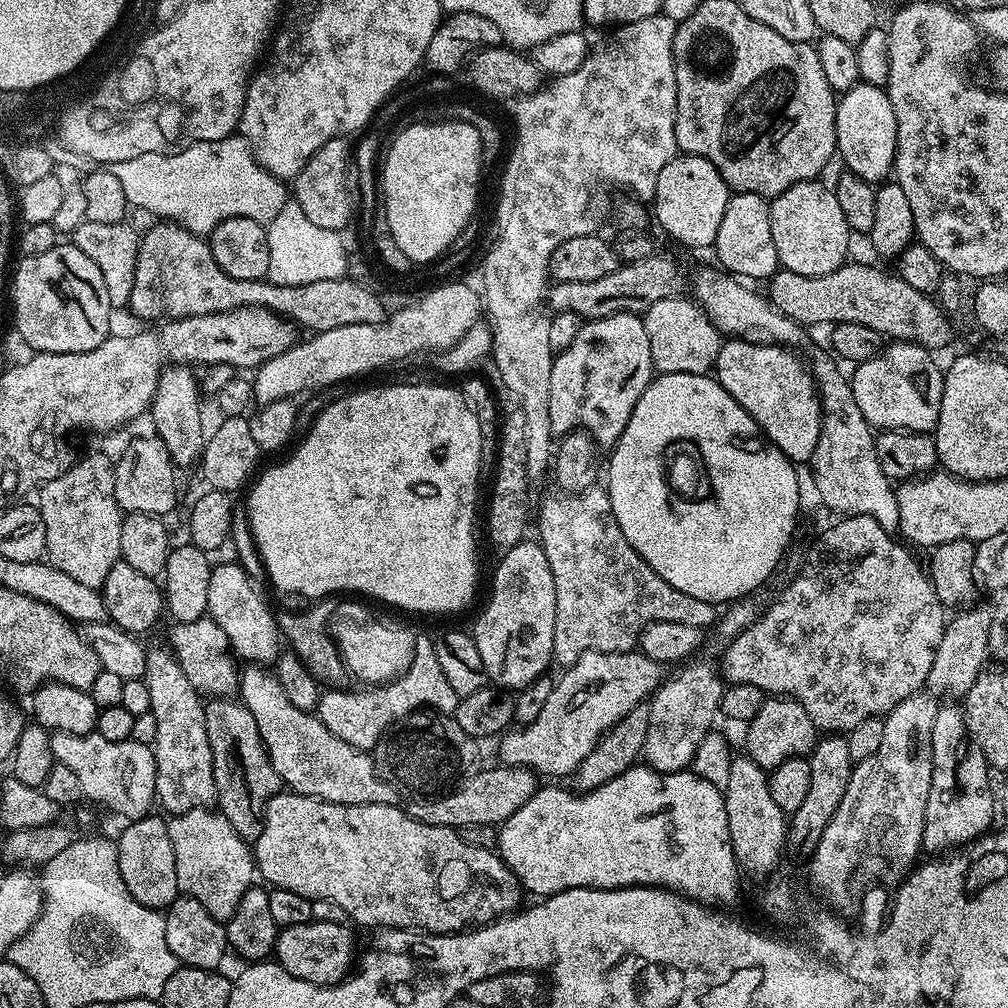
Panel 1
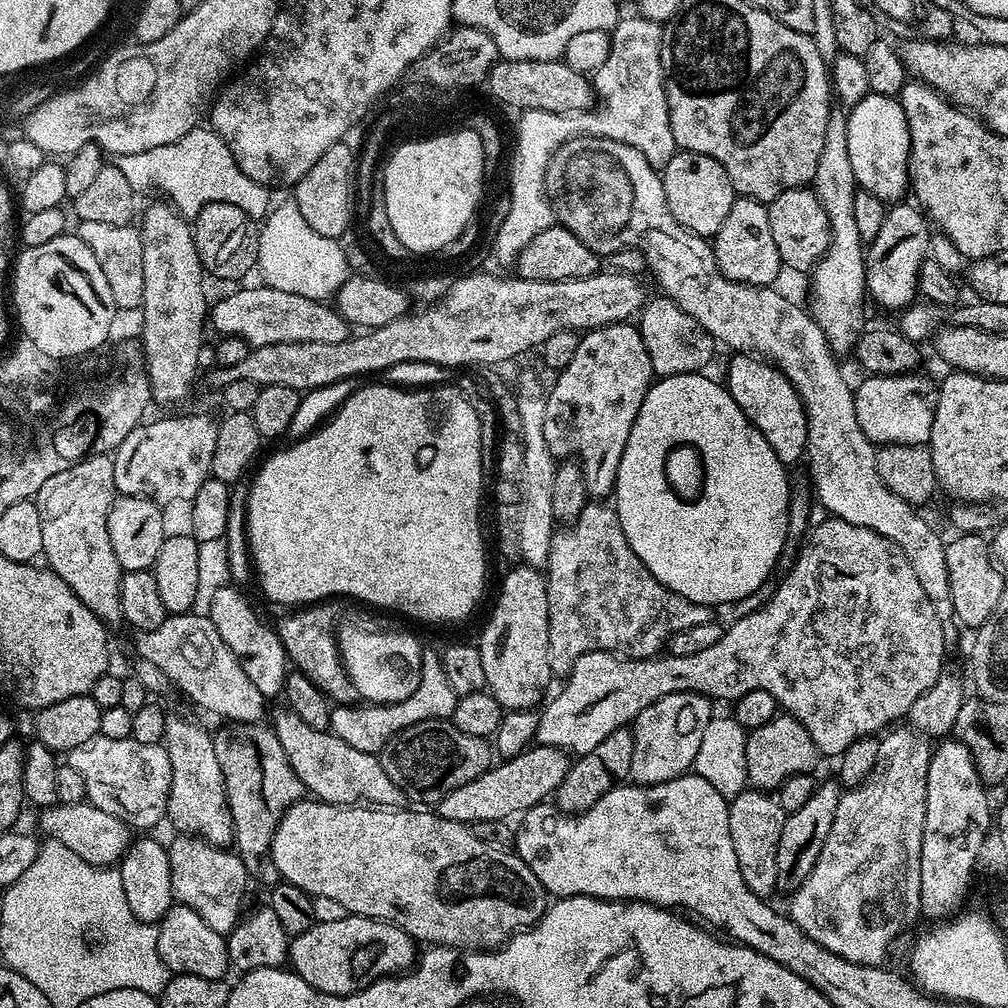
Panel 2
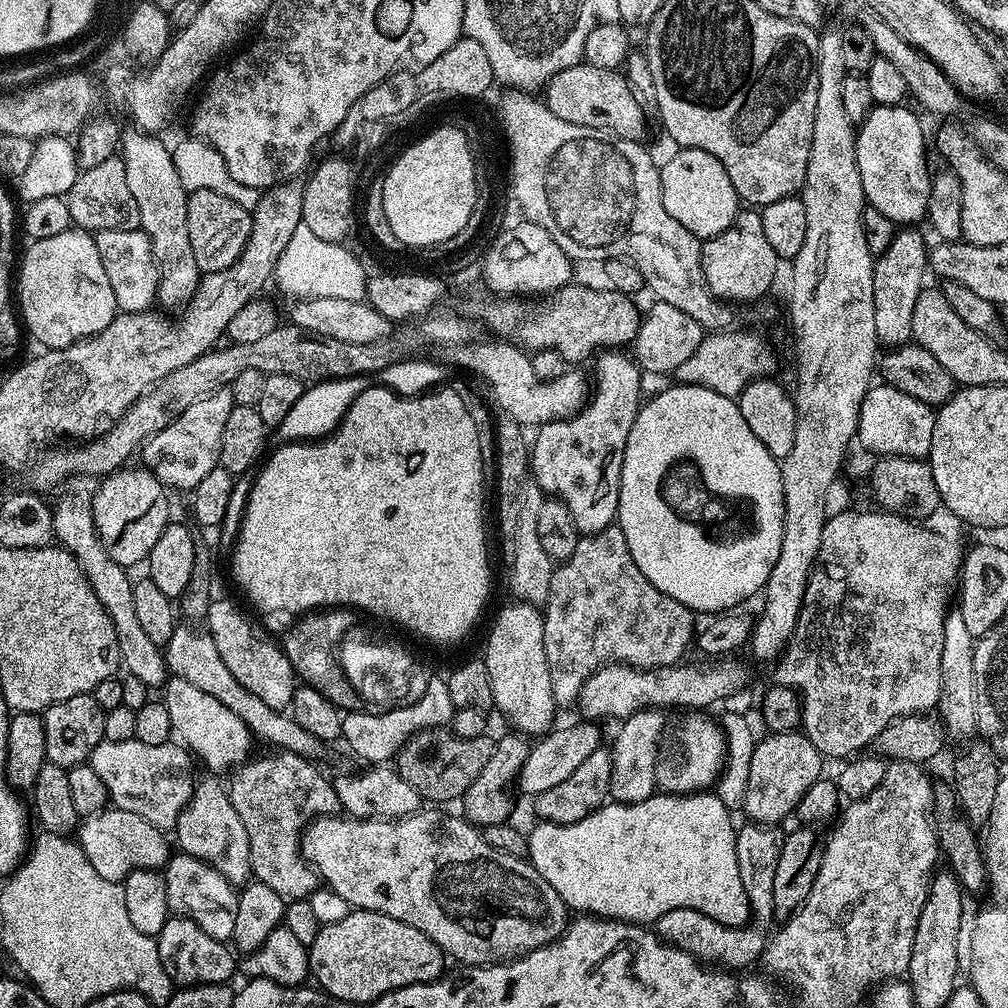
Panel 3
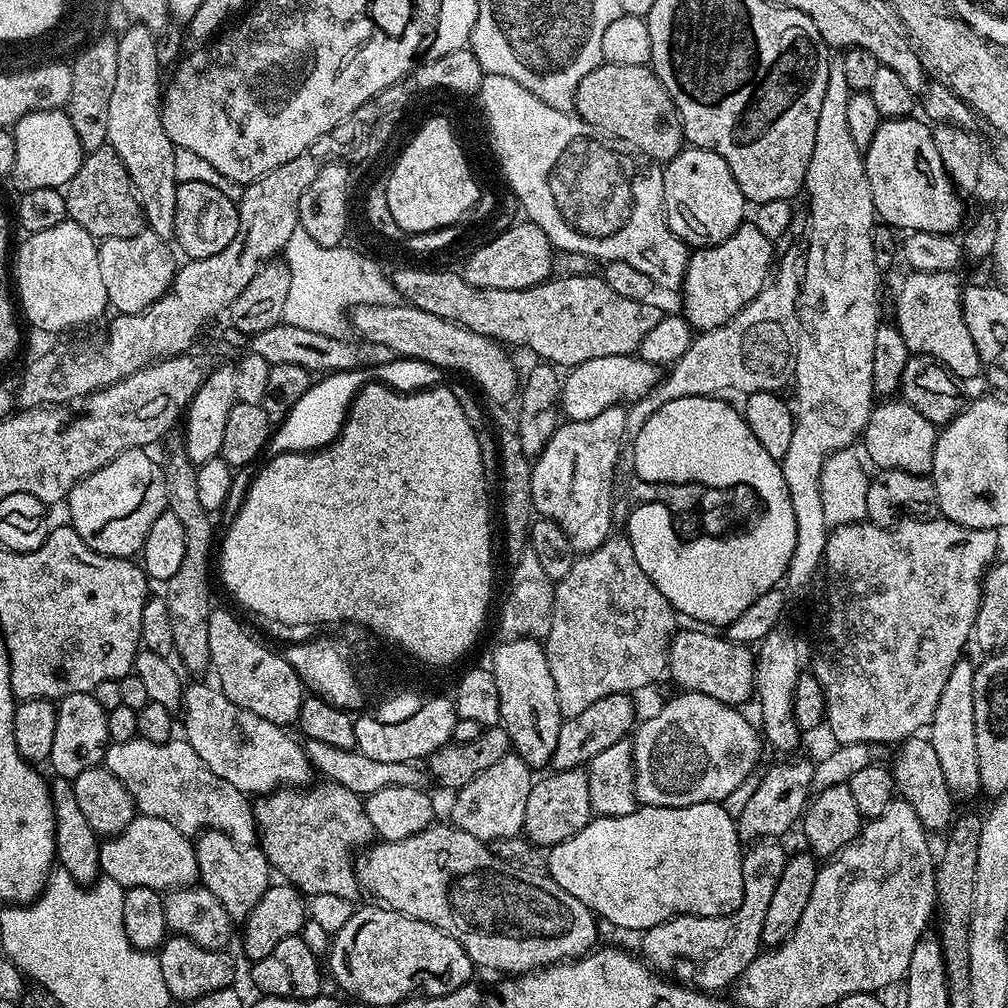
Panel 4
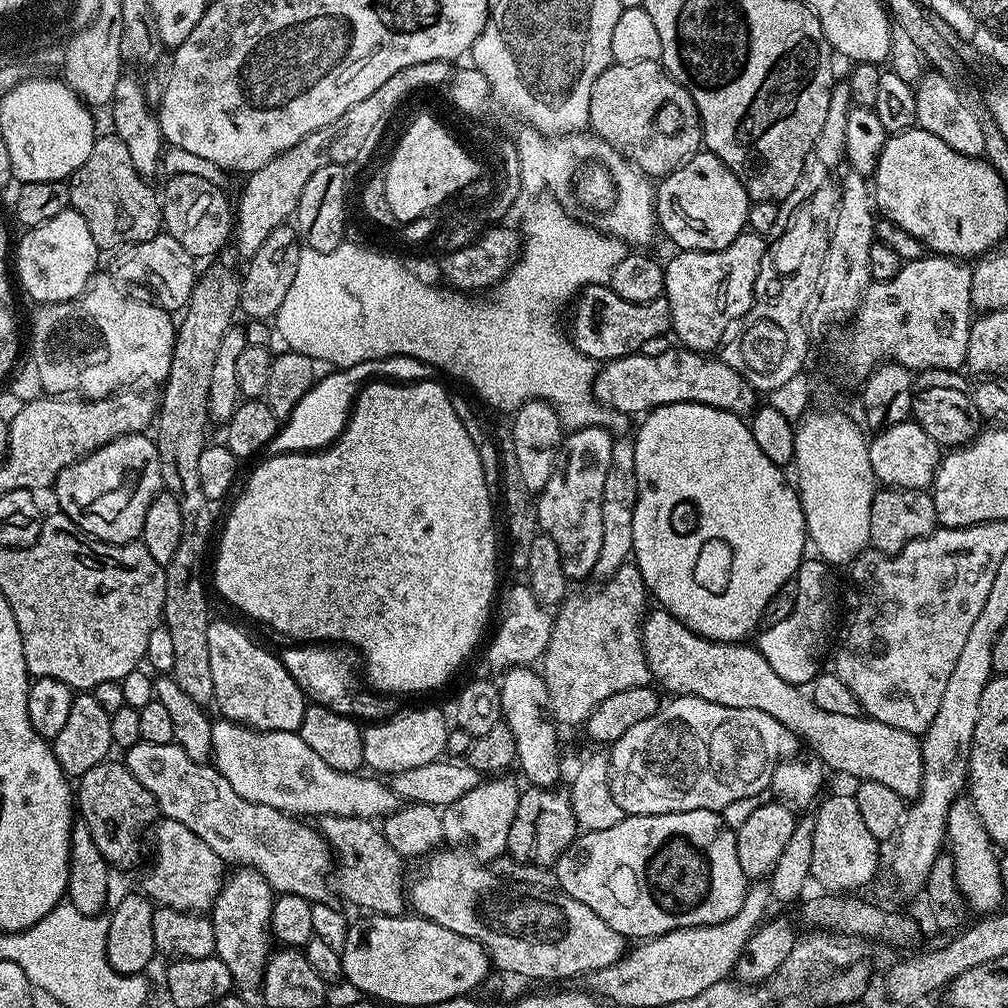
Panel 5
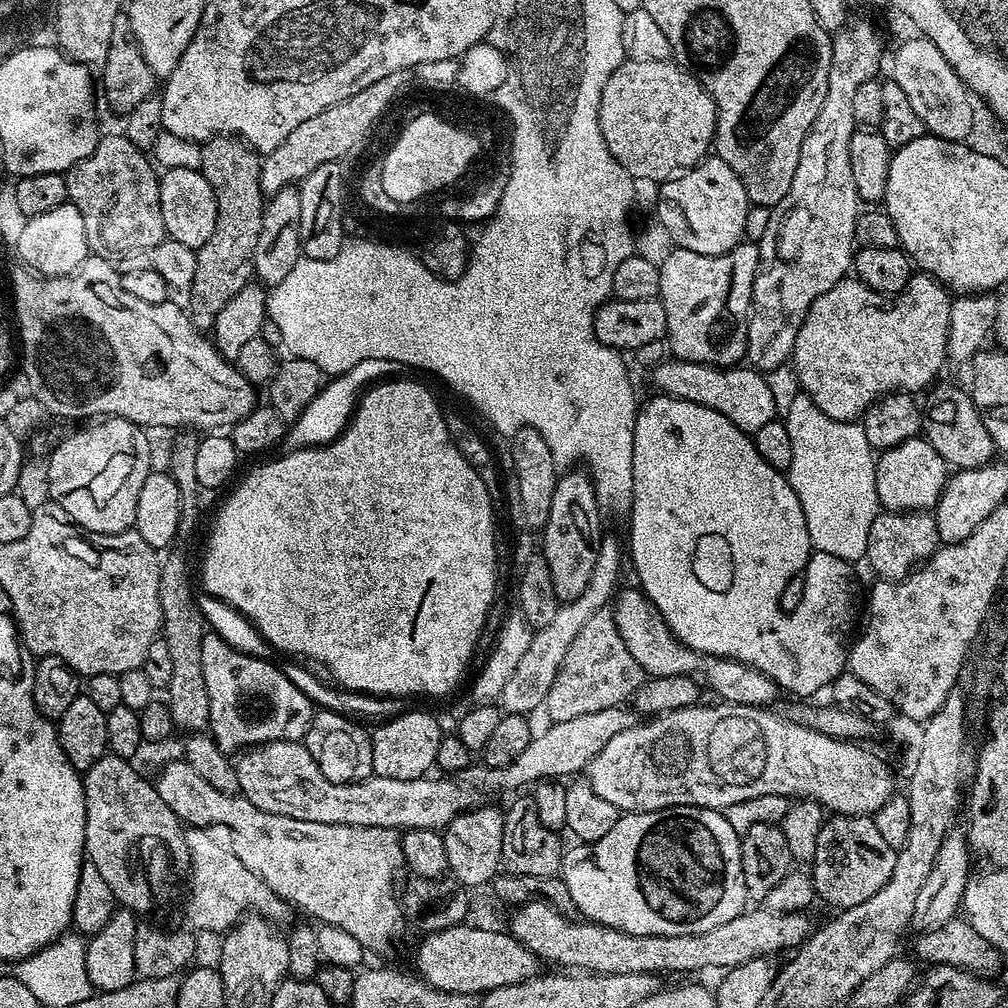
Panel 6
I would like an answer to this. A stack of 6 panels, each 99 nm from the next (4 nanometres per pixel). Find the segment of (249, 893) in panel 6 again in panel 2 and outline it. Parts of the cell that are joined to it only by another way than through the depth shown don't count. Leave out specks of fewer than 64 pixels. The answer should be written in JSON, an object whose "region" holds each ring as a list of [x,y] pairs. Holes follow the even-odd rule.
{"region":[[[87,802],[82,804],[55,803],[39,813],[40,828],[49,840],[62,842],[62,846],[74,850],[82,862],[90,862],[99,868],[119,865],[120,859],[128,851],[130,829],[125,820],[114,818],[114,814],[106,814],[106,810],[98,810]]]}

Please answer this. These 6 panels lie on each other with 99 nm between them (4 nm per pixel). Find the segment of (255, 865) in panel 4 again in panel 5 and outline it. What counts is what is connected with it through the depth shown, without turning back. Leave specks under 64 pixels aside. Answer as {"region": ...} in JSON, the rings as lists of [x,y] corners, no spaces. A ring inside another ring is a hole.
{"region":[[[240,866],[227,873],[220,896],[210,909],[216,946],[214,954],[226,962],[235,991],[249,1002],[260,996],[260,987],[264,985],[264,967],[274,948],[274,937],[270,931],[273,901],[273,890],[264,875],[253,868]]]}

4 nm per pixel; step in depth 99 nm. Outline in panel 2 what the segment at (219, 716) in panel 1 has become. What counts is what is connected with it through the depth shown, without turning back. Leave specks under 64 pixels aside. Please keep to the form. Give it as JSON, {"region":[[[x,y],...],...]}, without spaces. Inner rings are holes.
{"region":[[[225,723],[224,728],[215,729],[212,741],[214,754],[218,754],[218,766],[222,766],[222,778],[226,798],[230,806],[230,814],[234,818],[234,851],[242,858],[249,877],[253,881],[261,880],[265,886],[271,886],[280,880],[278,870],[272,861],[272,835],[276,833],[278,822],[283,818],[284,811],[299,800],[305,799],[304,783],[294,774],[286,752],[282,750],[282,742],[278,742],[275,732],[267,723],[234,724]]]}

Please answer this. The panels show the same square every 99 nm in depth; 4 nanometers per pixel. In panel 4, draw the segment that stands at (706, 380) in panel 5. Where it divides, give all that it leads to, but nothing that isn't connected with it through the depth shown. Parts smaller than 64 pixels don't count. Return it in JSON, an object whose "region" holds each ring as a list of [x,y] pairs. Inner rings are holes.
{"region":[[[636,354],[614,358],[590,358],[590,362],[577,364],[569,372],[572,373],[568,377],[563,377],[559,398],[559,411],[569,421],[598,418],[602,410],[610,410],[642,399],[662,377],[661,369],[657,365],[640,359]]]}

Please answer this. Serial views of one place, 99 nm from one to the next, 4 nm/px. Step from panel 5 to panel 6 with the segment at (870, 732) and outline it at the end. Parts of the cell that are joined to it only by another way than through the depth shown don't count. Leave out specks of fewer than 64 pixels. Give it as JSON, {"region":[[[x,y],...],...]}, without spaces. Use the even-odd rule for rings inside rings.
{"region":[[[639,587],[623,588],[615,593],[610,611],[622,642],[626,642],[626,650],[630,650],[634,662],[642,666],[645,677],[674,674],[691,676],[707,691],[709,688],[710,691],[717,692],[720,695],[717,697],[721,701],[730,704],[749,704],[752,708],[772,706],[778,695],[778,689],[769,676],[737,660],[695,652],[668,629],[658,606],[654,606],[654,602],[650,602],[650,598],[644,595]]]}

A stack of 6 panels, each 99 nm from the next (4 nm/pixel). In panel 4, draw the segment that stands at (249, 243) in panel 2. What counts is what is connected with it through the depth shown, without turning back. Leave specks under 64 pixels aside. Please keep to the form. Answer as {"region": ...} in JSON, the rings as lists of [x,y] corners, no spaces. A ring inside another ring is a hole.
{"region":[[[179,182],[176,186],[176,205],[174,206],[174,240],[180,243],[188,260],[210,258],[230,242],[234,242],[234,234],[238,234],[237,201],[226,198],[226,194],[214,190],[214,186],[206,186],[206,182]]]}

